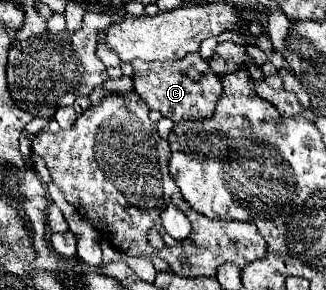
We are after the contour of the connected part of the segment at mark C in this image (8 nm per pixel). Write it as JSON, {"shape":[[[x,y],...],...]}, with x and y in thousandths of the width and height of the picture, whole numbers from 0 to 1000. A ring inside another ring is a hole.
{"shape":[[[589,183],[552,210],[552,231],[577,224],[577,252],[558,252],[552,231],[540,238],[534,224],[540,217],[528,210],[405,210],[417,321],[460,376],[485,376],[497,403],[515,403],[534,424],[650,403],[663,348],[681,321],[681,293],[675,272],[650,252],[638,210],[626,210],[607,183]]]}

